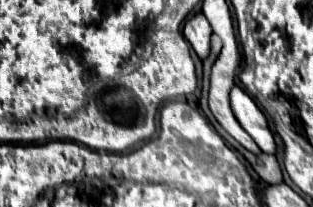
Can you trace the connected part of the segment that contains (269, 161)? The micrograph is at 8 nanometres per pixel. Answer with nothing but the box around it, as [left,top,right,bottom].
[241,150,283,184]

